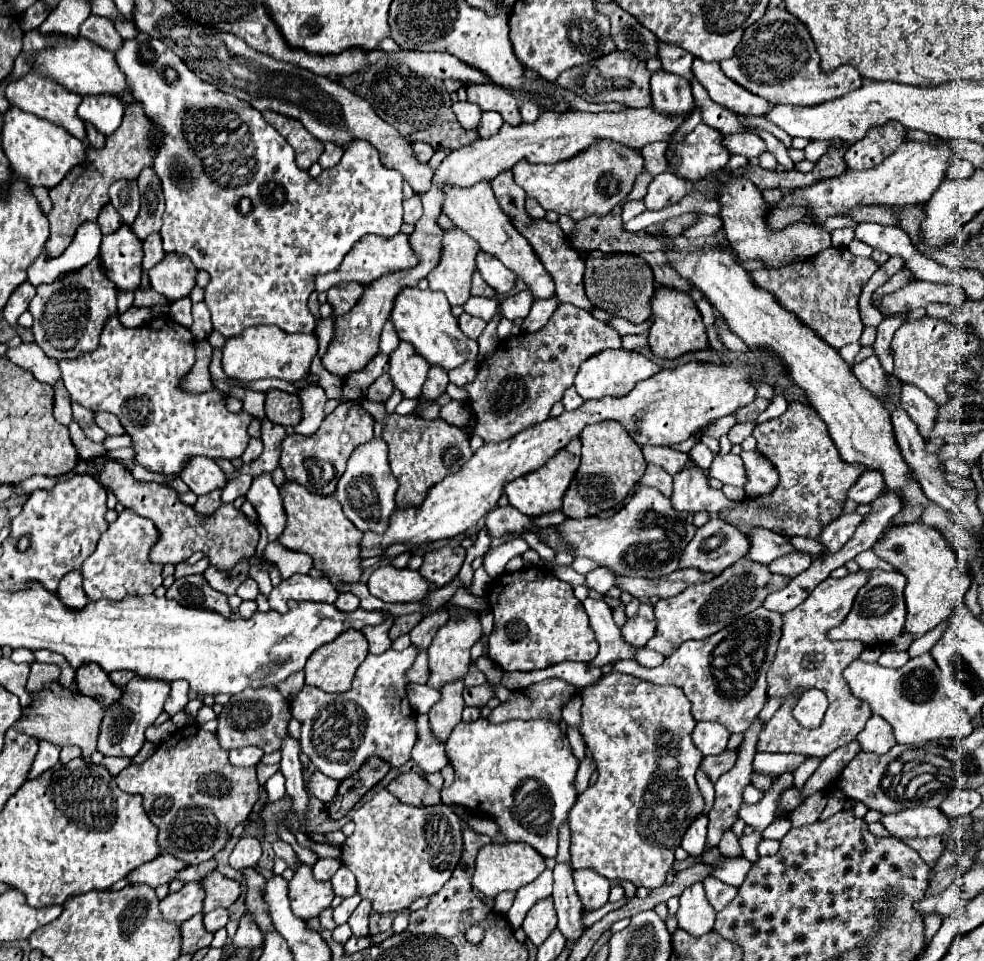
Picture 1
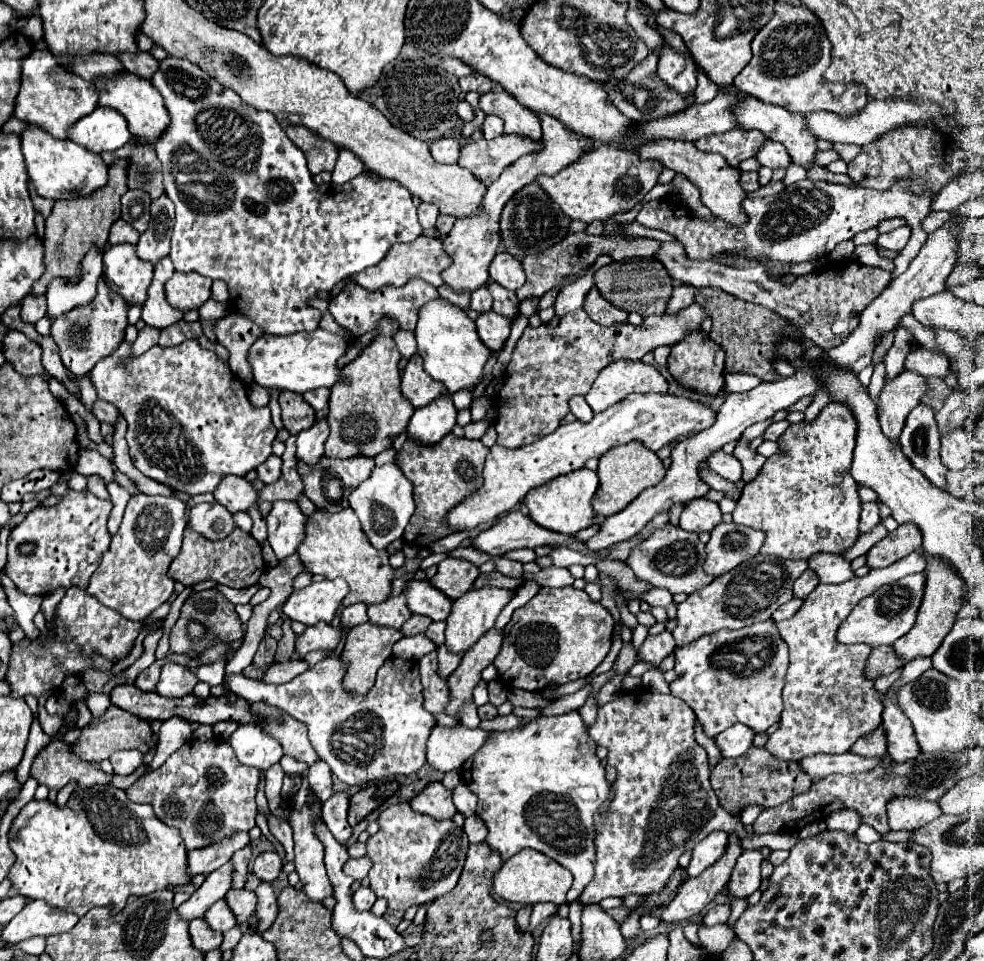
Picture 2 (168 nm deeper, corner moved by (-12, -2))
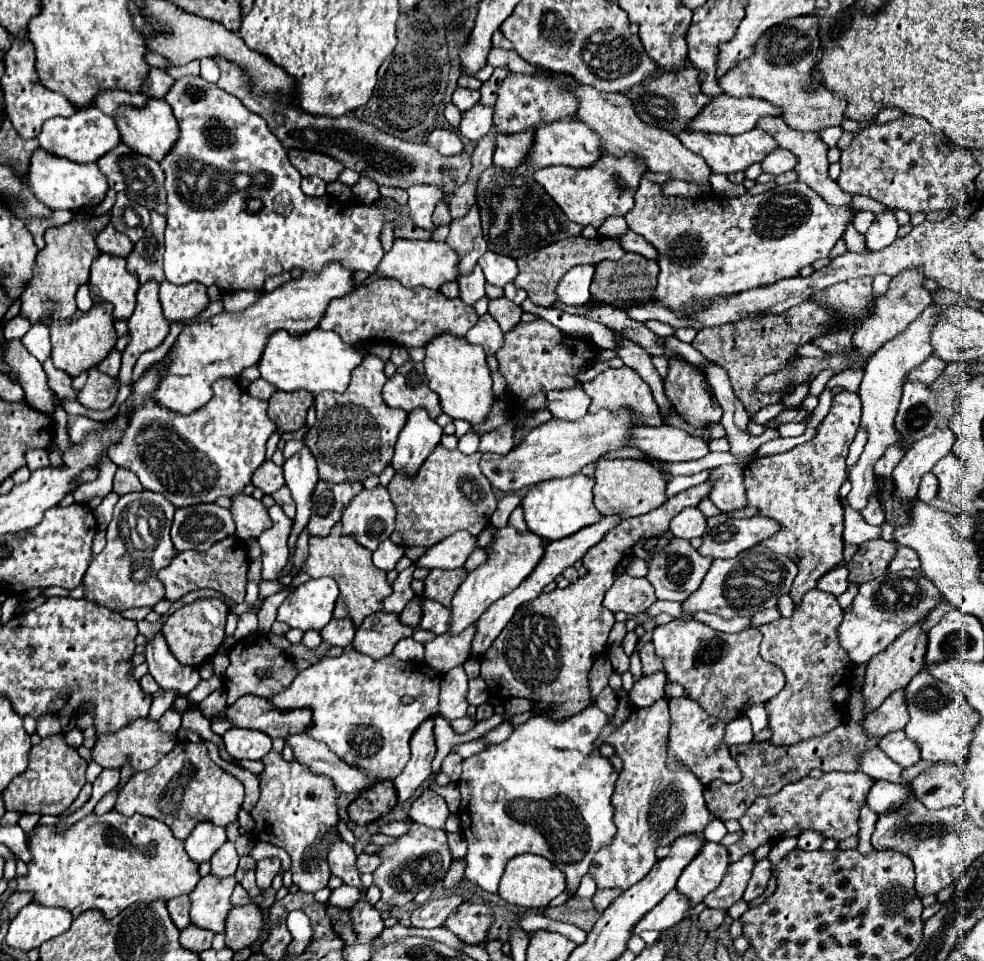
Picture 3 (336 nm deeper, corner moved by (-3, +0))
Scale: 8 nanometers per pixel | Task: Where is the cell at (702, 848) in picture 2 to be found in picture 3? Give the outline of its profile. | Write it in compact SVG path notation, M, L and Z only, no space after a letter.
M707 841L701 853L685 867L675 889L687 897L691 907L695 907L721 883L727 865L727 849L719 843Z

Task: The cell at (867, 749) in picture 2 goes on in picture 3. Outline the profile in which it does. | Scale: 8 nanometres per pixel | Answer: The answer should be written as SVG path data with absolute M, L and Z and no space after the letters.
M899 689L889 699L885 699L885 703L877 711L873 711L873 715L869 715L869 719L865 719L861 727L873 737L883 737L891 731L903 729L907 721L909 715L905 703L905 689Z

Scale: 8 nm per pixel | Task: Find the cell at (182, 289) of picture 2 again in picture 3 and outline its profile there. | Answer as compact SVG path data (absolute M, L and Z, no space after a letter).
M169 281L161 283L159 301L163 305L163 315L167 321L193 321L207 305L207 287L199 283L187 285L171 285Z

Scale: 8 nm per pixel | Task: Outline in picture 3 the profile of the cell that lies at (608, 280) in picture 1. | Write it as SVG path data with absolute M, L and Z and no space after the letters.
M625 253L617 261L601 261L597 263L595 277L591 283L591 295L599 303L607 303L619 309L627 309L633 305L645 305L651 295L653 287L657 285L657 261L645 259L643 255L637 253Z

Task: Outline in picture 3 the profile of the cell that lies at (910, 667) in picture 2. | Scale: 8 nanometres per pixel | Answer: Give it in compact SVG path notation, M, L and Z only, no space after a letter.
M893 731L889 735L885 735L881 739L881 745L879 745L893 761L897 761L899 765L903 767L911 767L915 765L917 761L921 761L921 751L919 751L919 745L911 739L907 739L905 731Z

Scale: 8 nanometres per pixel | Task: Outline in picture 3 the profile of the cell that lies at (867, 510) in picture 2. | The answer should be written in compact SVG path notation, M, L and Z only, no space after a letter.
M929 305L915 321L909 323L909 327L905 331L901 331L897 337L893 337L891 341L887 341L881 351L877 351L877 355L873 355L867 361L865 373L863 373L863 381L861 381L861 401L863 401L863 415L861 415L861 427L867 431L867 445L865 451L861 453L859 461L855 463L855 467L849 471L849 481L853 485L851 493L847 495L847 503L849 507L853 507L855 511L861 511L861 507L865 507L875 483L873 483L873 467L875 463L883 457L885 449L891 447L893 443L899 443L901 449L911 449L911 441L907 441L897 429L895 429L895 415L897 415L897 407L901 401L901 393L903 393L903 385L907 381L907 373L911 369L915 369L917 365L921 365L931 353L931 331L933 331L933 323L937 323L937 317L941 315L941 307L937 305Z

